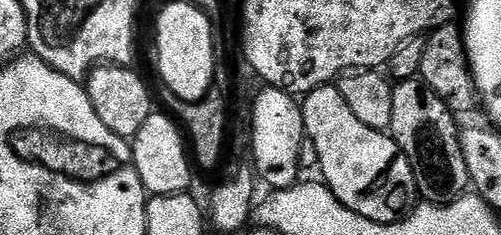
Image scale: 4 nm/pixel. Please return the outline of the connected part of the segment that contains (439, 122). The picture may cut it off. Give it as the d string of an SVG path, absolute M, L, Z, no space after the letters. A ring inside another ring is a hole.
M422 78L398 81L391 93L393 122L389 134L413 166L416 193L429 204L452 204L471 183L469 166L465 166L465 154L461 152L461 128L455 125L456 113Z

